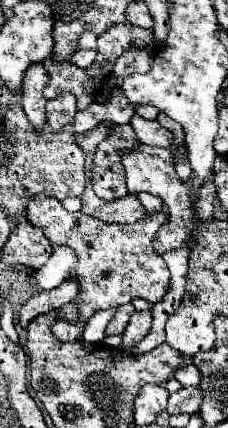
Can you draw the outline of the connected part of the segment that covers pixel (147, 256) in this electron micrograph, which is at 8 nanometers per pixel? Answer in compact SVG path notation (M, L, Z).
M32 195L30 203L26 203L26 219L30 221L30 225L44 231L44 235L52 243L52 249L66 245L78 255L78 263L68 275L68 279L78 281L78 299L74 299L74 305L78 307L78 321L70 323L56 319L56 323L52 323L52 335L58 341L82 339L82 331L88 319L100 309L118 307L122 303L130 303L136 297L158 303L168 291L170 271L164 259L158 257L152 249L156 231L168 221L166 211L144 215L134 225L114 225L98 221L96 217L86 217L82 211L68 213L54 197Z

